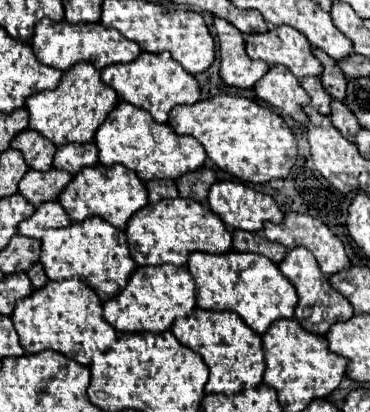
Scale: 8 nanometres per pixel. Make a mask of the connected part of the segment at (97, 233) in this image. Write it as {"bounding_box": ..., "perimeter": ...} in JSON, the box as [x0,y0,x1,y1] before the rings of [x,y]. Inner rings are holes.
{"bounding_box":[40,218,136,300],"perimeter":[[[88,218],[82,224],[70,224],[68,228],[48,230],[42,238],[42,256],[40,262],[46,270],[46,276],[50,280],[66,280],[72,276],[78,276],[84,280],[102,300],[108,300],[108,294],[100,290],[100,284],[104,280],[116,280],[120,288],[124,288],[130,280],[130,276],[136,270],[134,260],[130,258],[128,242],[124,230],[114,228],[112,224],[106,224],[102,218]]]}

